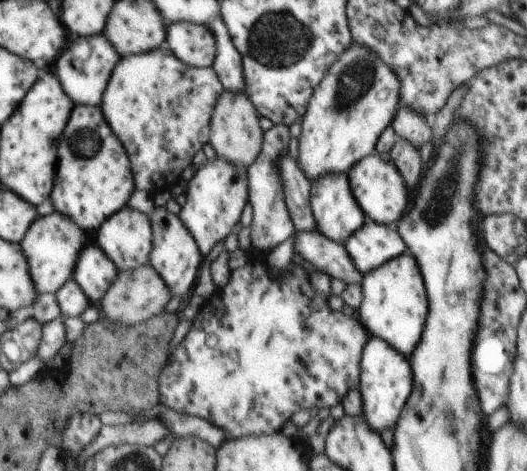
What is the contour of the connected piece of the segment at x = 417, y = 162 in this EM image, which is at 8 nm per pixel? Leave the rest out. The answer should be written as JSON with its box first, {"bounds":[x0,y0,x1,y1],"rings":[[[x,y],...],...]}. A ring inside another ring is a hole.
{"bounds":[387,138,423,191],"rings":[[[398,138],[387,156],[403,176],[408,185],[408,191],[418,183],[417,179],[421,175],[423,164],[419,150],[420,148],[415,147],[410,141]]]}

